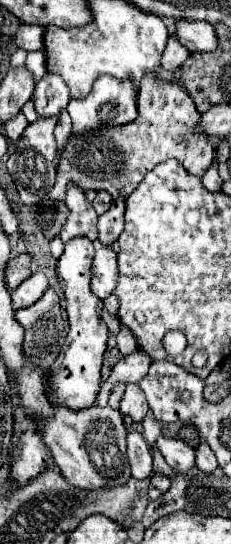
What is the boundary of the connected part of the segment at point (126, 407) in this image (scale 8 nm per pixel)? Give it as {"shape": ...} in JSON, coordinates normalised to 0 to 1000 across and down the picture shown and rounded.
{"shape":[[[554,706],[537,732],[519,739],[519,757],[554,761],[589,779],[606,779],[641,757],[641,739],[606,717],[606,710],[589,706]]]}

